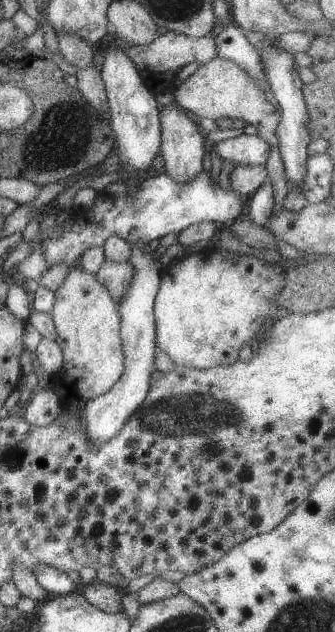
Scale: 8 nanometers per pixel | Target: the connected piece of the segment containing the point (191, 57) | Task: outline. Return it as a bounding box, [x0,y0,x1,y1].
[122,31,216,96]

